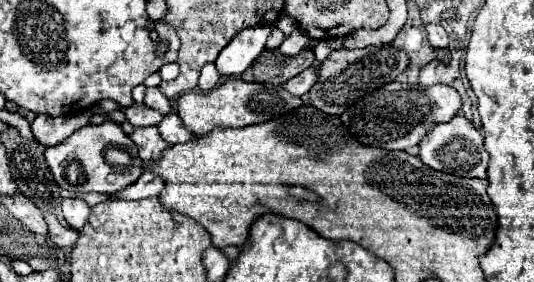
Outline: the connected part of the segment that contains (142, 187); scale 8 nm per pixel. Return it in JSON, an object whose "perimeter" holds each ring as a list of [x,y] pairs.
{"perimeter":[[[144,170],[142,176],[132,184],[132,186],[126,186],[124,190],[116,192],[110,196],[110,200],[142,200],[142,198],[154,198],[160,194],[164,182],[160,176]]]}

